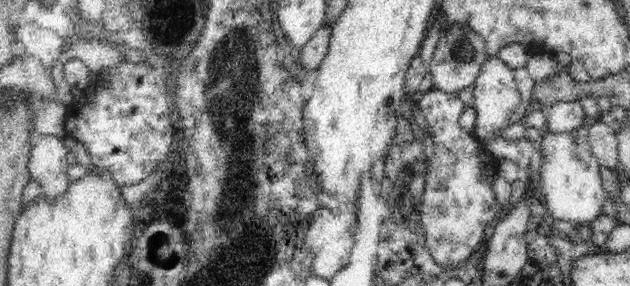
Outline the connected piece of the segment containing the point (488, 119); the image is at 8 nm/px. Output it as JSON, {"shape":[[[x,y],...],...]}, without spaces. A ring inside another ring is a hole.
{"shape":[[[491,55],[483,65],[479,76],[474,82],[474,100],[472,108],[477,113],[477,125],[471,133],[477,140],[490,139],[494,134],[503,132],[506,129],[511,115],[521,105],[521,95],[515,83],[515,71],[509,68],[497,55]]]}

